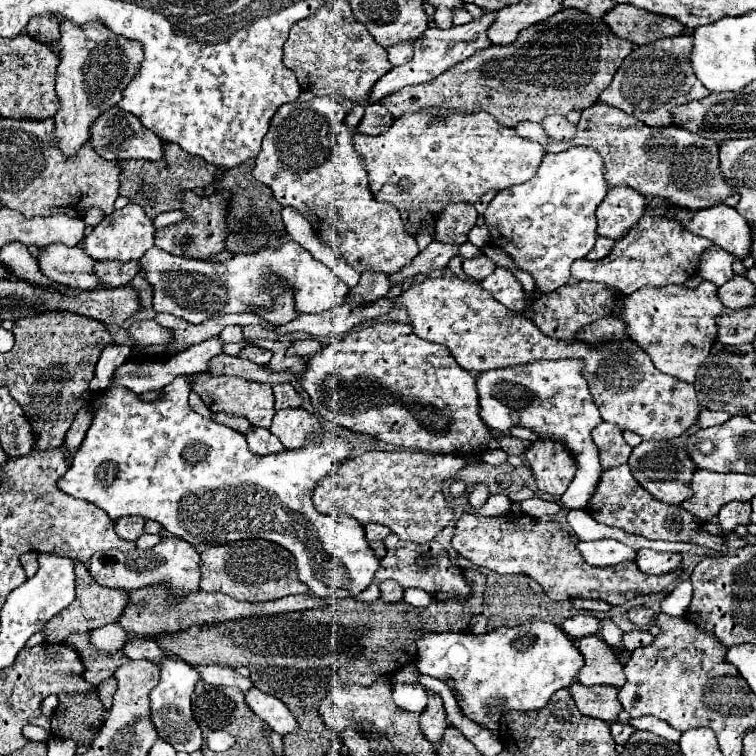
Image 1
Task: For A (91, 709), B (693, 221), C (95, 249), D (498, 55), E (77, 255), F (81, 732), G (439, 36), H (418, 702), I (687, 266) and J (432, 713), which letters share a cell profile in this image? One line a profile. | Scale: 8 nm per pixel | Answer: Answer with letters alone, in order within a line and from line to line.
A F
B
C
D
E
G
H
I
J

